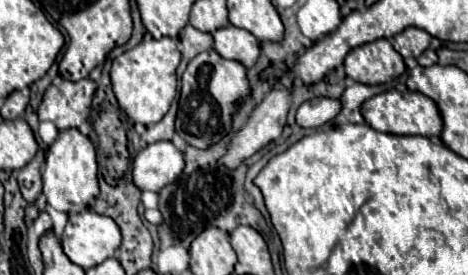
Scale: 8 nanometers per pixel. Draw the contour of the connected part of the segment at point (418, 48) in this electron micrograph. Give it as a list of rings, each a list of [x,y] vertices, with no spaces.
[[[409,27],[409,29],[401,31],[399,35],[391,37],[391,45],[403,59],[419,57],[429,47],[429,43],[431,43],[431,35],[423,29],[415,29],[415,27]]]

